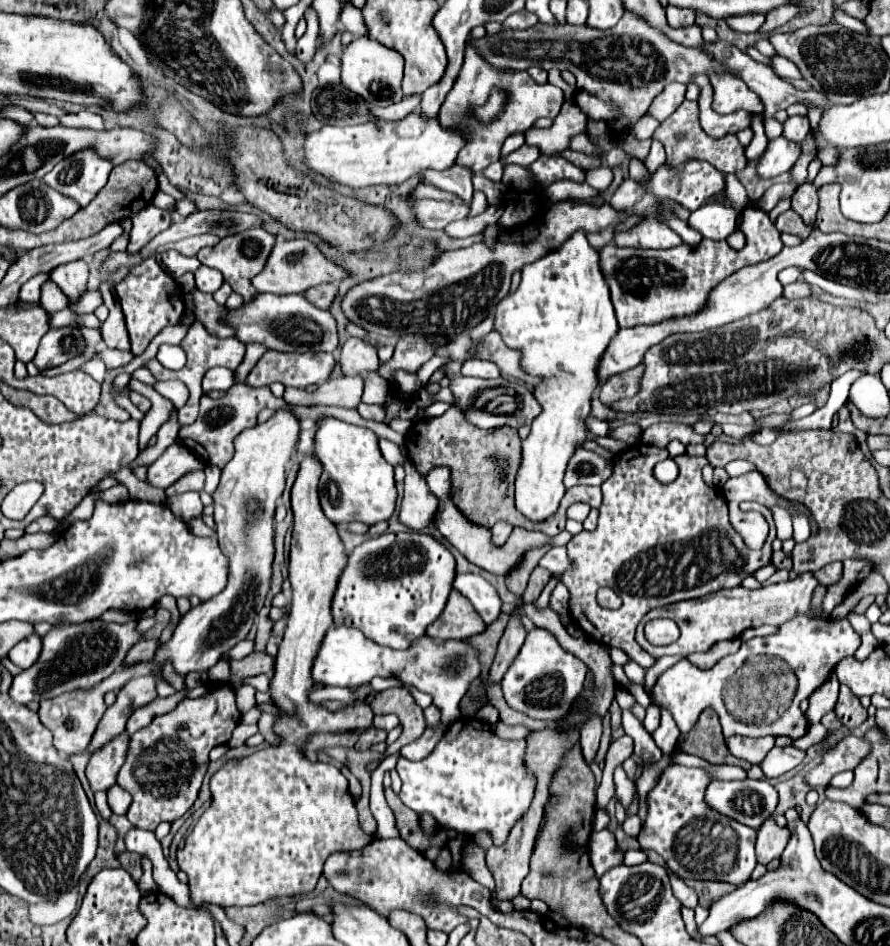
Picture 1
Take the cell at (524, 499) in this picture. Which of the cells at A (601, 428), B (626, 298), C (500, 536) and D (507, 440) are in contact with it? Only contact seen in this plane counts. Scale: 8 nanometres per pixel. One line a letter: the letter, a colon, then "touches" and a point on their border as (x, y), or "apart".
A: touches (587, 424)
B: touches (608, 289)
C: apart
D: touches (514, 493)

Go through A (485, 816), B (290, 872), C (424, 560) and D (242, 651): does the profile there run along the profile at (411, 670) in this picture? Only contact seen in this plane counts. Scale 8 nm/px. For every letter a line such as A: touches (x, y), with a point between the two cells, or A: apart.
A: touches (454, 721)
B: touches (315, 655)
C: touches (377, 642)
D: apart

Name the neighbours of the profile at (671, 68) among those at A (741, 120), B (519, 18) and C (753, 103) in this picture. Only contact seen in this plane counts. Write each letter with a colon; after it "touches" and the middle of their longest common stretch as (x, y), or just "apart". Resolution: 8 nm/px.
A: touches (699, 74)
B: touches (522, 29)
C: touches (719, 74)

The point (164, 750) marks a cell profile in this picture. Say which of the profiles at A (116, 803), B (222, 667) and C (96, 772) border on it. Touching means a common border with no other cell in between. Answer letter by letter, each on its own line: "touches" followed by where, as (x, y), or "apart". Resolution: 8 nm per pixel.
A: touches (129, 793)
B: touches (218, 682)
C: touches (123, 762)

